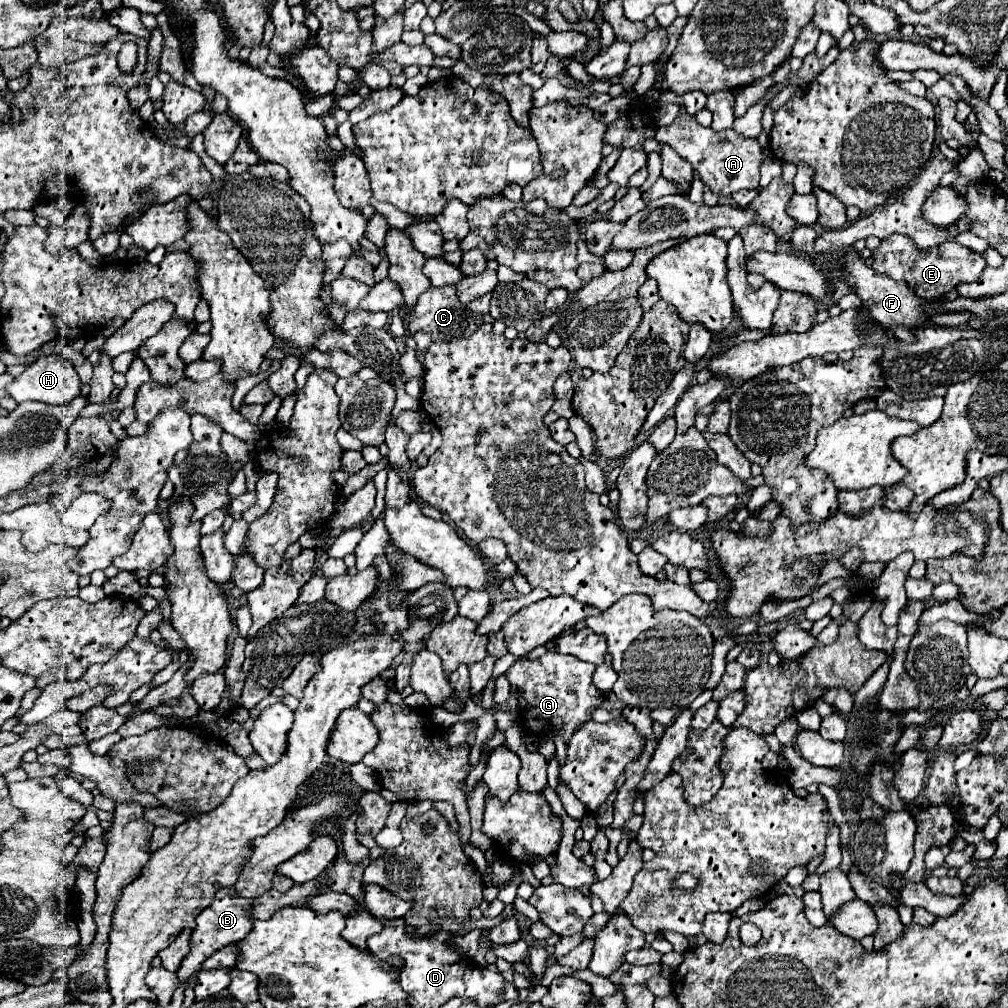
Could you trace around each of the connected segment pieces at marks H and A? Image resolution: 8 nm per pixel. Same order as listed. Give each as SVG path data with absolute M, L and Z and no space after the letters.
M52 354L52 356L38 358L34 364L30 364L18 378L14 378L12 384L8 384L6 390L16 402L38 400L38 402L46 402L46 404L68 404L76 396L80 396L80 388L82 388L82 382L80 382L72 362L62 356Z
M682 110L670 126L658 128L656 140L658 144L668 144L672 150L678 152L678 156L690 162L694 172L704 182L704 186L708 186L718 196L730 196L744 188L758 188L764 152L756 140L736 134L732 128L718 133L712 132L711 127L700 126L694 116Z

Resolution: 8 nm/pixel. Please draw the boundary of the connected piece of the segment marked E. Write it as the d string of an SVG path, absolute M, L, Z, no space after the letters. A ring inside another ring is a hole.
M892 234L892 236L884 238L880 242L880 246L876 250L872 250L872 258L874 258L872 268L876 272L886 274L894 280L904 280L914 290L914 294L924 300L940 298L940 296L948 294L950 290L954 290L962 282L978 280L982 270L986 268L986 260L982 258L982 254L972 252L956 242L944 242L936 248L920 250L912 242L912 238L902 236L902 234Z

